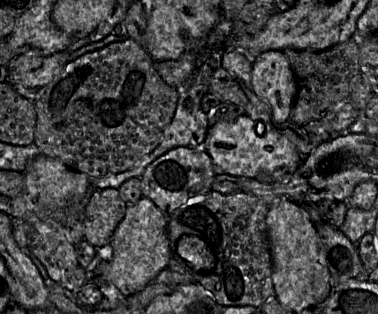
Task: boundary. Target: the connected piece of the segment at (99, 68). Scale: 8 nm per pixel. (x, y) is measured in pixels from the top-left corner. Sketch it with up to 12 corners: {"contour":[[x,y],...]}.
{"contour":[[128,38],[38,89],[34,143],[90,178],[160,143],[179,94]]}

